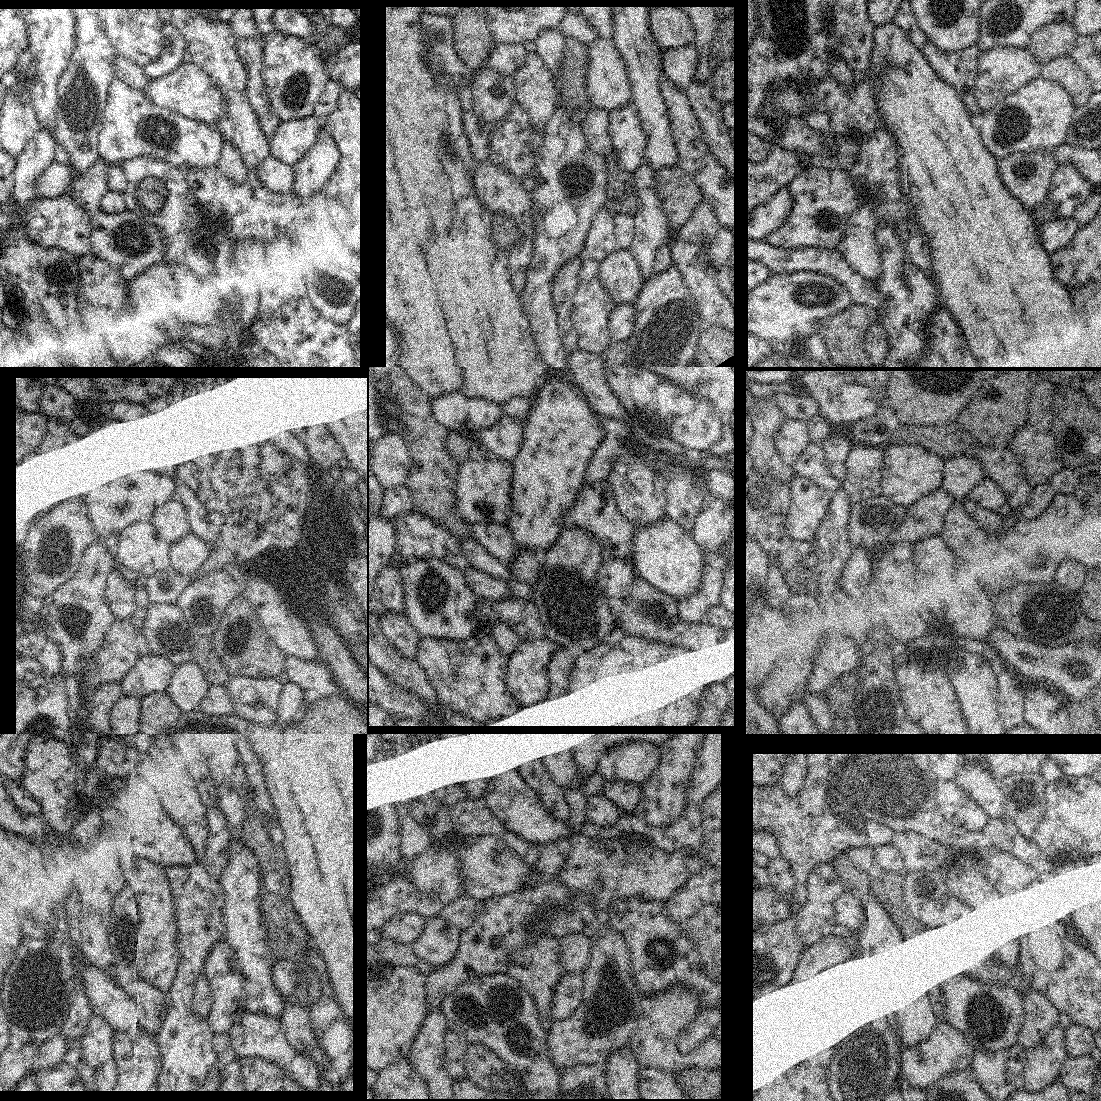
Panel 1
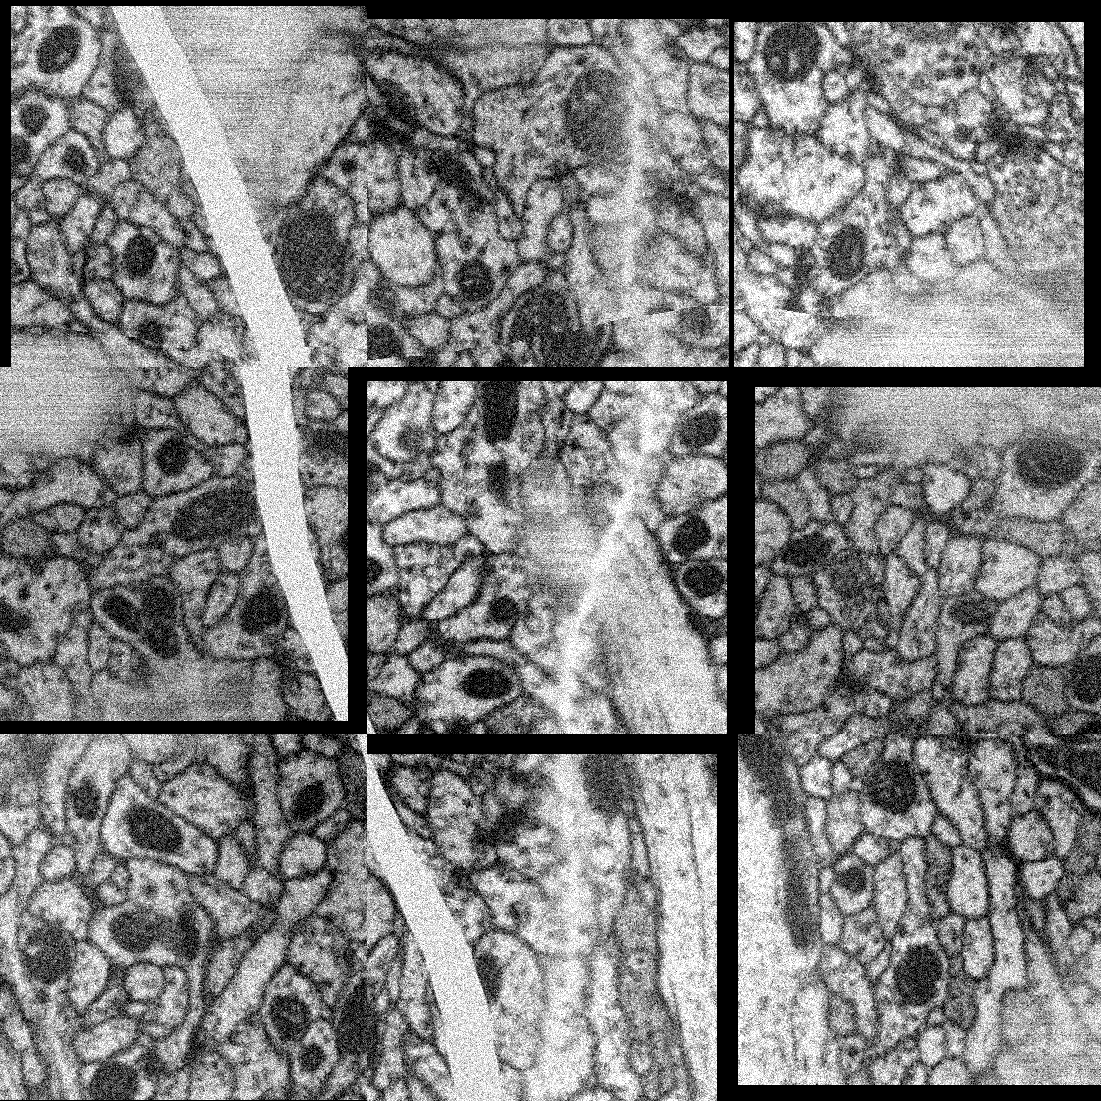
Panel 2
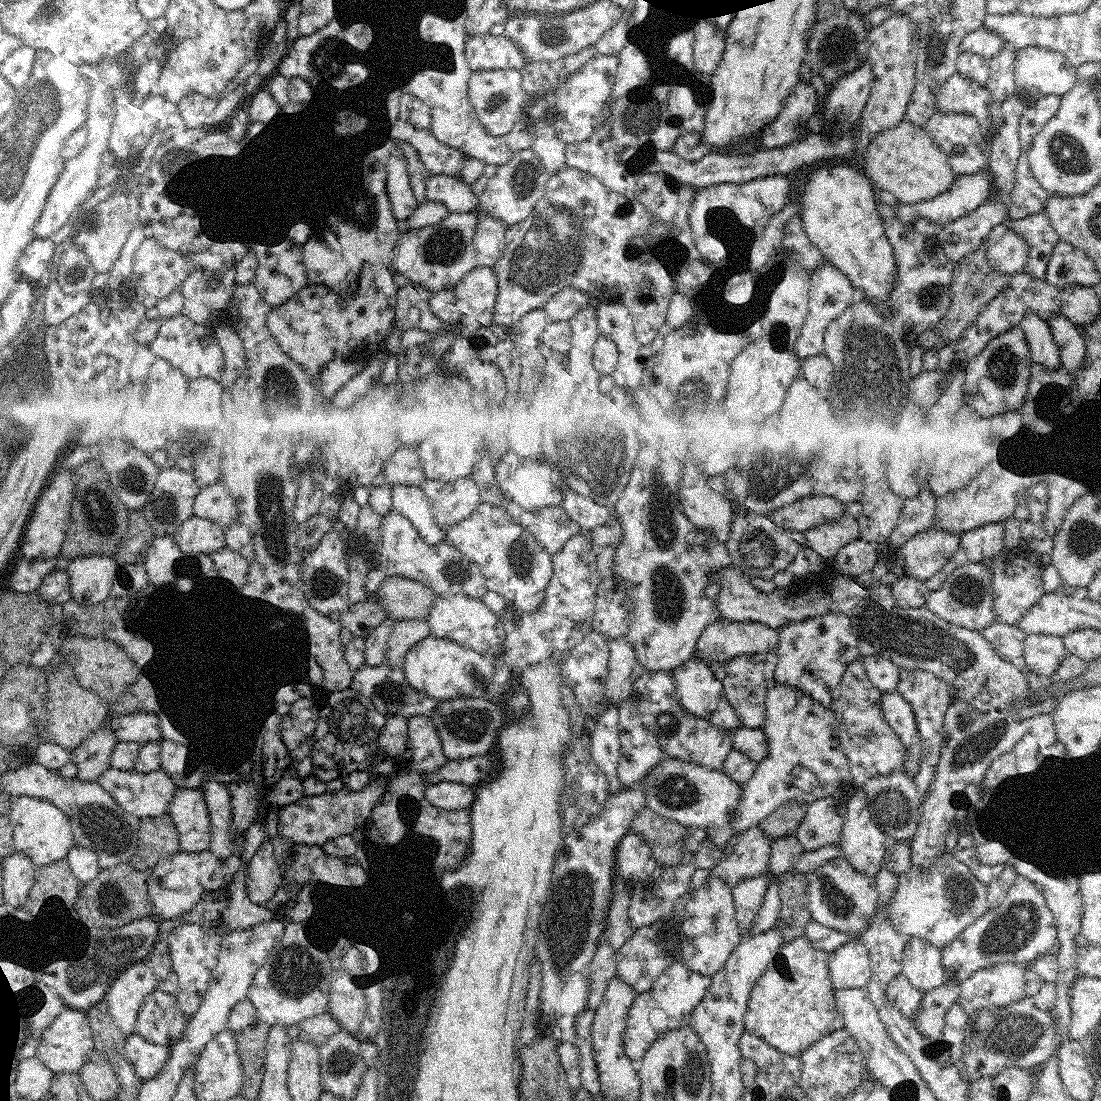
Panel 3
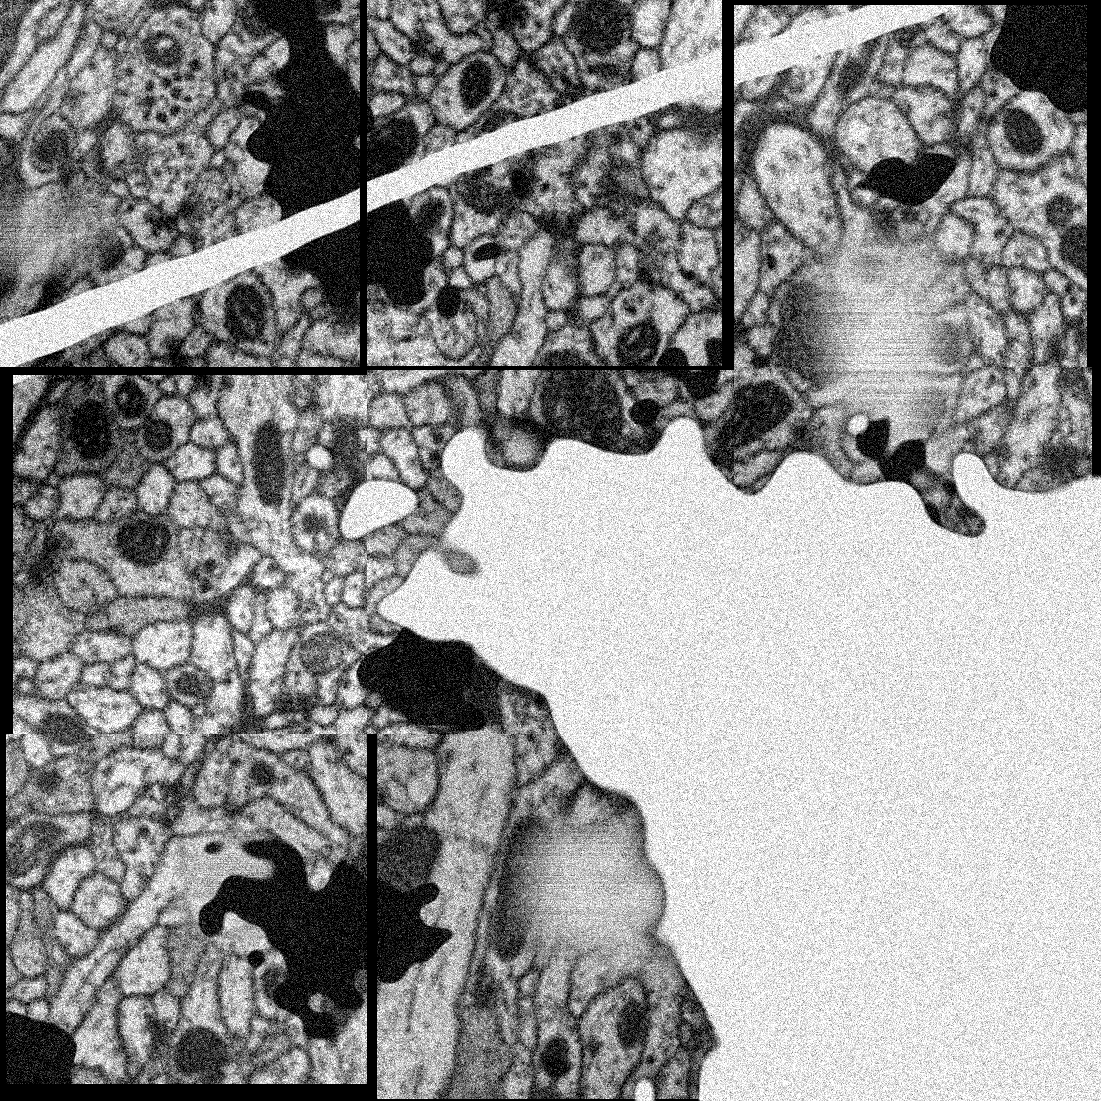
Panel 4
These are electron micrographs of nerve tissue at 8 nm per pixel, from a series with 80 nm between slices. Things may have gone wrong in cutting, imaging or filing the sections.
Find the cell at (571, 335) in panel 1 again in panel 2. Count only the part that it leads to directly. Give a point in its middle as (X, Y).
(888, 1074)

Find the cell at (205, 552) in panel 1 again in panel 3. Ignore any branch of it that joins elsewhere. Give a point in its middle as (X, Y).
(146, 430)

